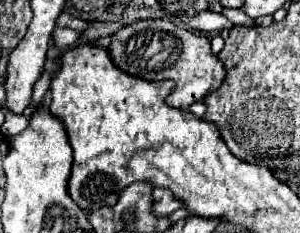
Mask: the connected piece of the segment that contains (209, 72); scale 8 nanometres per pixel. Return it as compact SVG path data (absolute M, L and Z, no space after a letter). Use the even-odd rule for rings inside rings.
M163 18L139 20L119 28L115 34L111 34L111 44L107 46L107 52L119 70L135 78L143 80L171 78L175 82L175 90L167 96L165 102L181 110L189 108L197 100L203 100L203 96L211 88L217 88L217 84L221 84L225 76L223 64L211 52L209 38L203 38L203 34L177 26ZM165 62L169 62L169 70L163 70Z

